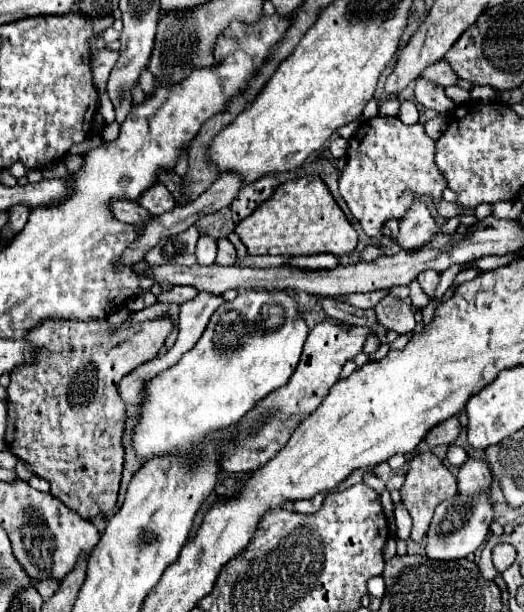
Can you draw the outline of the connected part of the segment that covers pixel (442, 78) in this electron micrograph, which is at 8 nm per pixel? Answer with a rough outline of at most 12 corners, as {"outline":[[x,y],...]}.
{"outline":[[442,59],[426,71],[424,79],[440,87],[456,85],[458,75]]}

